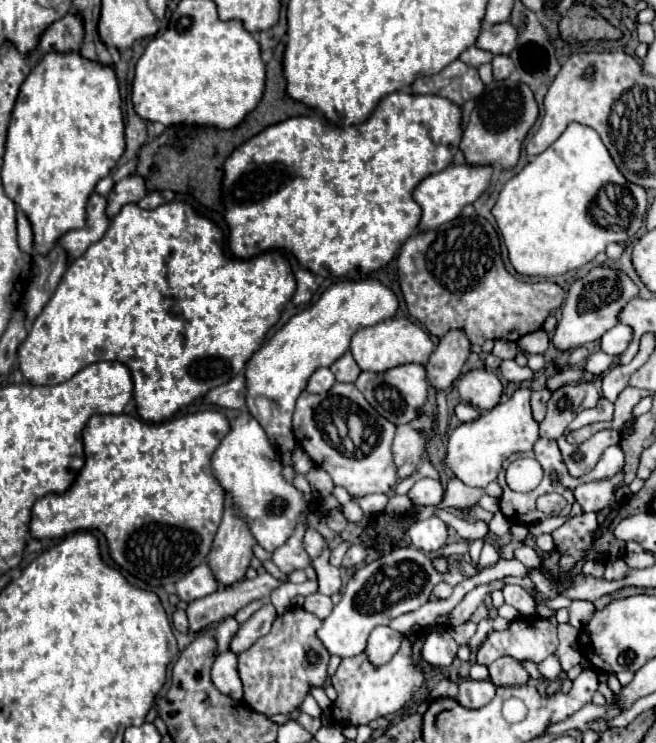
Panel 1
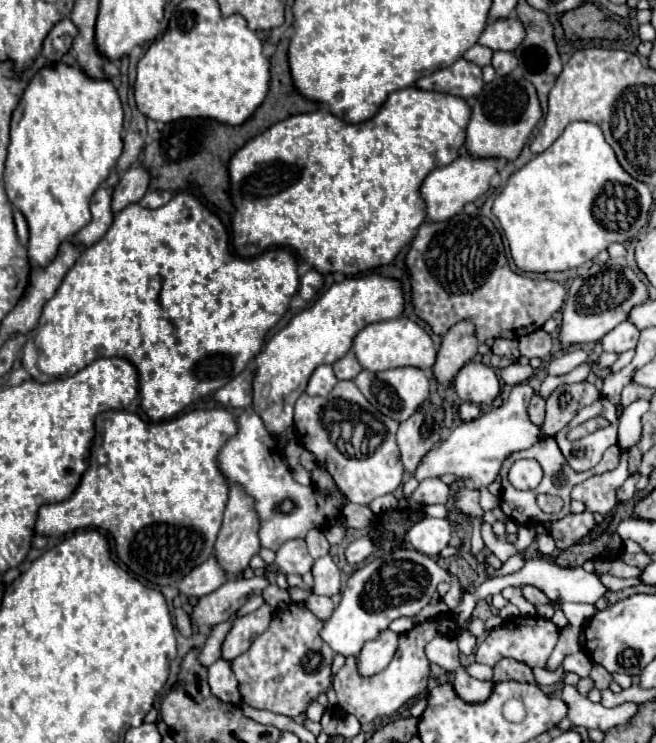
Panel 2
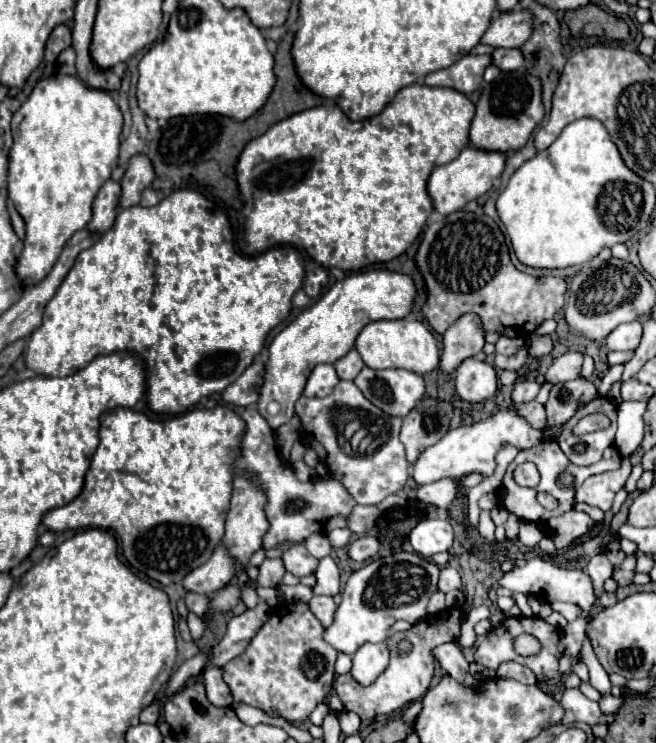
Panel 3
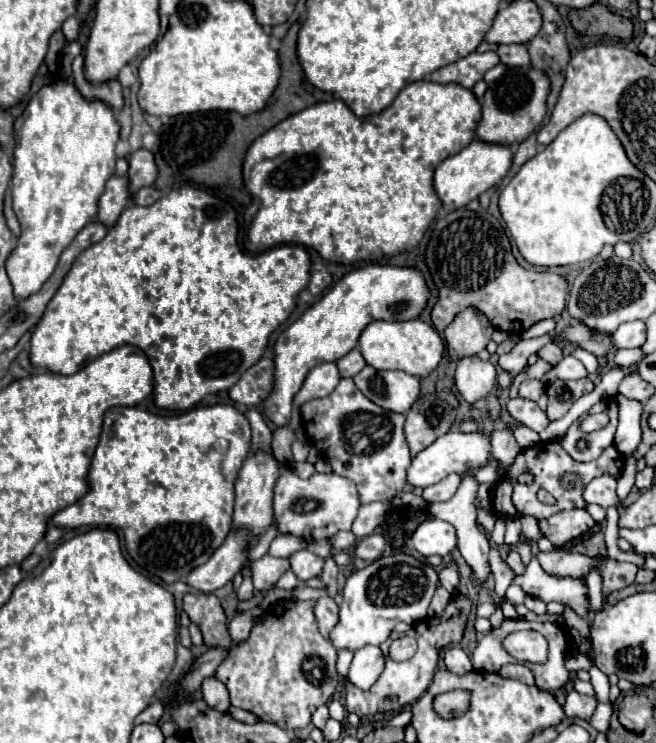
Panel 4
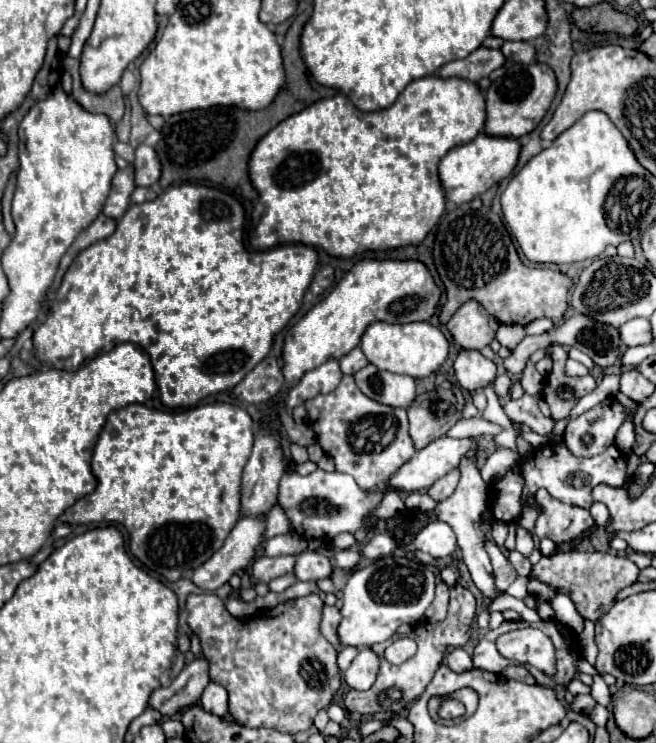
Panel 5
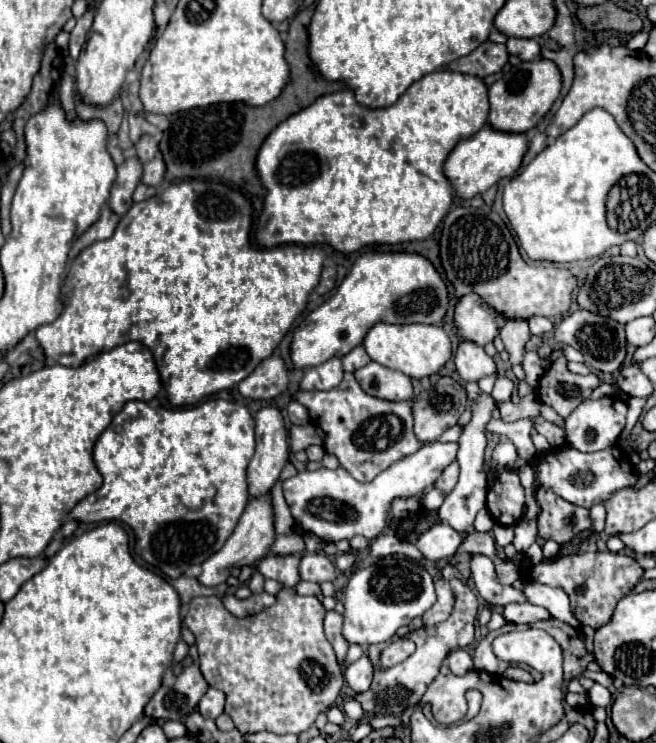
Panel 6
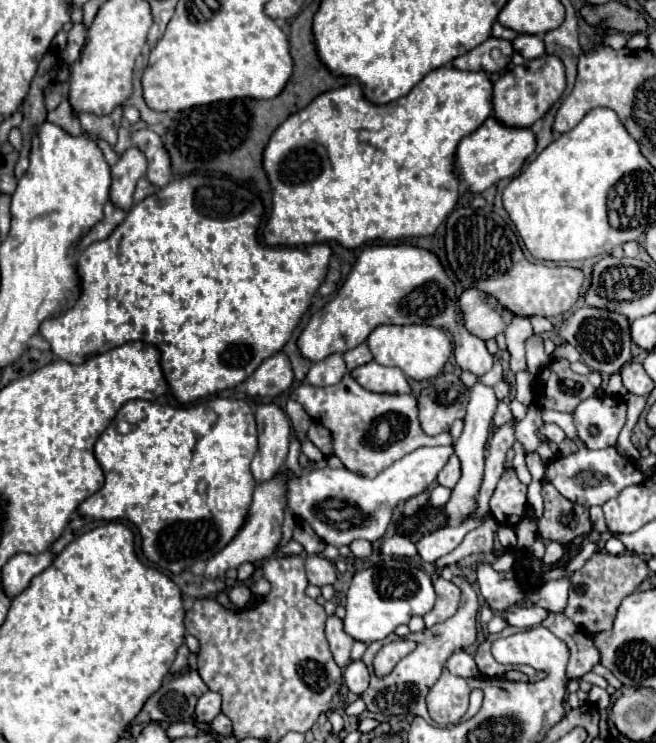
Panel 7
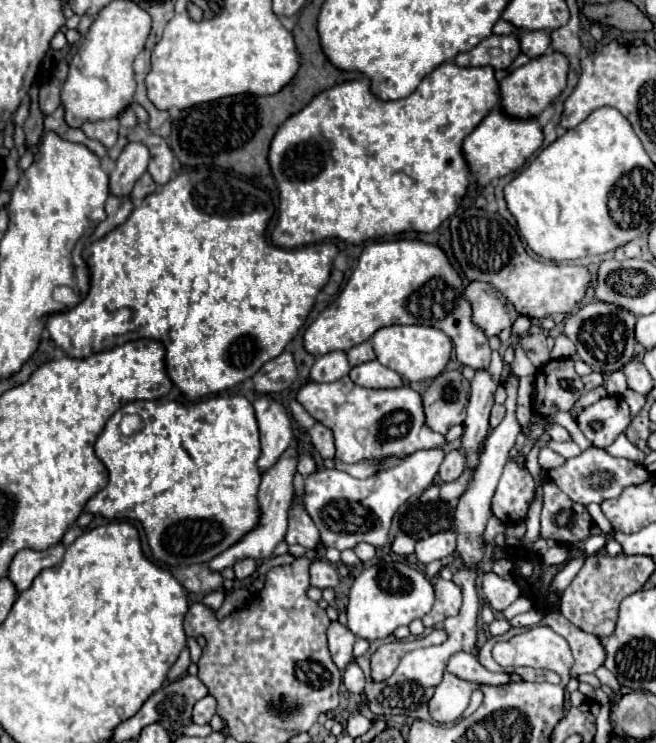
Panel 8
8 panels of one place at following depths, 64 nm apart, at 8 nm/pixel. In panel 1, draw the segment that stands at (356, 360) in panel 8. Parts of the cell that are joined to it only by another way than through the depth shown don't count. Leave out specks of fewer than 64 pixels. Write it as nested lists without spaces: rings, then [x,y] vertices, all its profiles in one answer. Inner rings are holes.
[[[346,352],[342,358],[338,358],[332,366],[330,366],[330,370],[334,372],[334,376],[336,376],[336,380],[338,382],[354,382],[358,376],[360,376],[360,368],[358,368],[358,364],[354,362],[354,358],[352,358],[352,354],[350,352]]]

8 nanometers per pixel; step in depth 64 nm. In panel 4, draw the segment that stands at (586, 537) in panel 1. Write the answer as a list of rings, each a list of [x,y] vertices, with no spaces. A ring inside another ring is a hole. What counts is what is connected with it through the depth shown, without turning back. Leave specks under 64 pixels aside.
[[[566,510],[558,512],[546,520],[540,520],[540,532],[546,536],[554,546],[564,546],[566,542],[582,536],[588,532],[596,522],[586,510]]]

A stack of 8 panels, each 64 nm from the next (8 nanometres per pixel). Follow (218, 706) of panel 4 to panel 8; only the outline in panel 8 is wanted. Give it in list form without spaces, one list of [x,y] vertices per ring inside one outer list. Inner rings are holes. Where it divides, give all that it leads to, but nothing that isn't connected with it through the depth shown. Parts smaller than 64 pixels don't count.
[[[208,694],[208,696],[204,696],[202,700],[196,702],[194,712],[192,712],[192,720],[196,724],[208,724],[214,714],[216,714],[216,698]]]

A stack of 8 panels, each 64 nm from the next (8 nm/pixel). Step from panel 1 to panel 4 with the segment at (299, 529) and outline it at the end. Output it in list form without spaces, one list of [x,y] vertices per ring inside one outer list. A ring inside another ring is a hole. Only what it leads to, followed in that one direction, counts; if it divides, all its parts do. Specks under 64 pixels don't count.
[[[298,550],[294,552],[290,558],[290,570],[302,580],[306,582],[308,578],[314,578],[314,576],[320,576],[322,572],[322,566],[324,566],[324,558],[308,552],[308,550]]]

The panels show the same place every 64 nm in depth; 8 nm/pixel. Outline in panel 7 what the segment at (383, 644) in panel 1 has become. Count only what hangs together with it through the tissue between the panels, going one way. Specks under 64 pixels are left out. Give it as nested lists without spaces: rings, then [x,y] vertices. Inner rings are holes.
[[[362,660],[350,662],[344,670],[344,682],[350,688],[350,692],[354,694],[362,694],[368,688],[368,680],[370,680],[370,672],[366,668],[366,664]]]

